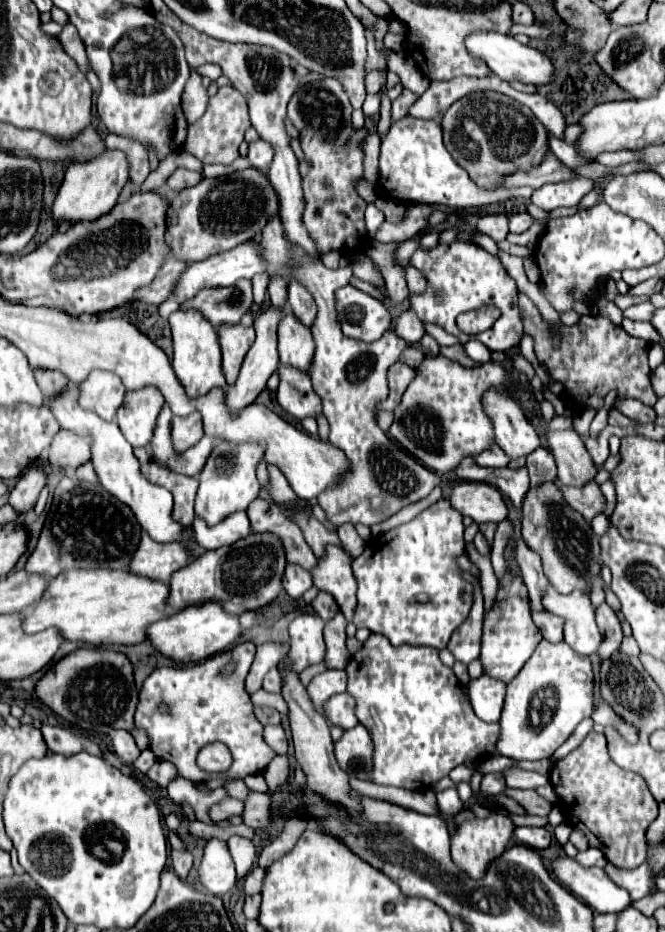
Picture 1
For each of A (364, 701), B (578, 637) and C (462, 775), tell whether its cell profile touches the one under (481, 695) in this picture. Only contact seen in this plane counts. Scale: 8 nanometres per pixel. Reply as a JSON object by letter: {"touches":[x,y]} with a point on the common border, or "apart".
{"A":{"touches":[476,714]},"B":"apart","C":"apart"}

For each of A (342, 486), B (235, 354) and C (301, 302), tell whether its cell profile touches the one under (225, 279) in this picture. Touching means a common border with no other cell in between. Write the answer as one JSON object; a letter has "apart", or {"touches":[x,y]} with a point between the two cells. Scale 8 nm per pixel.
{"A":{"touches":[260,254]},"B":"apart","C":"apart"}

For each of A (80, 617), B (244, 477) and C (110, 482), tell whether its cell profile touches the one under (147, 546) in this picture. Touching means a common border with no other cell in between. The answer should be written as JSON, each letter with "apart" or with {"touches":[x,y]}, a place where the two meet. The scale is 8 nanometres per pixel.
{"A":{"touches":[146,576]},"B":"apart","C":{"touches":[159,541]}}

